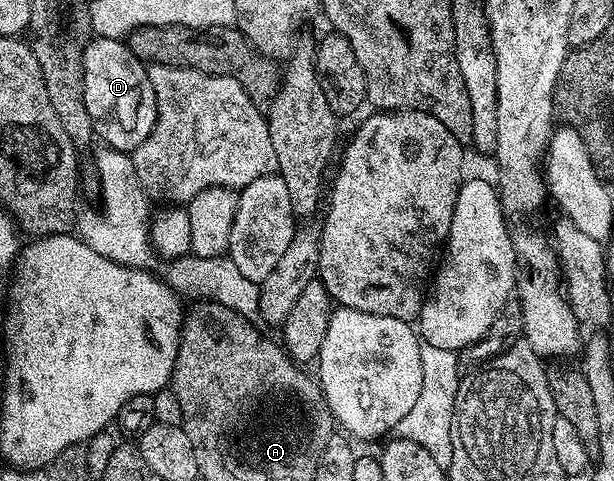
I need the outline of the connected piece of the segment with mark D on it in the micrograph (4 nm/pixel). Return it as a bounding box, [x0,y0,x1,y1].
[83,37,156,155]

